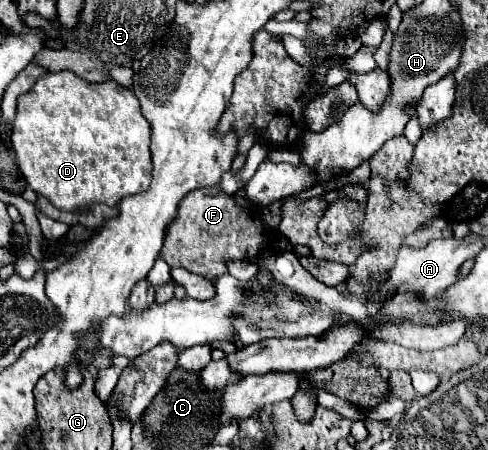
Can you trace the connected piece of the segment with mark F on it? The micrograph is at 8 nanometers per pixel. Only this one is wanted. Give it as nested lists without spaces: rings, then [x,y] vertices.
[[[217,187],[197,189],[179,203],[175,219],[165,229],[159,257],[169,267],[183,267],[215,283],[227,273],[227,261],[241,261],[247,257],[247,251],[251,251],[251,259],[255,259],[267,237],[269,231],[263,227],[257,207],[251,211],[243,209],[233,201],[233,197],[223,195]]]

